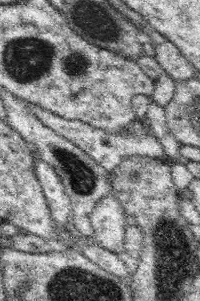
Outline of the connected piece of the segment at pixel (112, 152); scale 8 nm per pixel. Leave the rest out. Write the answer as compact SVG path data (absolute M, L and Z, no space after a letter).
M31 104L30 107L30 110L43 121L43 125L50 127L58 136L68 139L72 144L82 149L90 158L94 159L98 165L109 173L112 172L113 169L116 169L124 159L128 159L128 157L143 156L161 160L166 157L159 140L156 139L152 133L147 135L147 130L140 125L139 121L136 121L132 127L124 129L122 133L114 135L113 133L108 133L105 129L94 128L92 125L83 123L80 120L62 118L54 114L54 112L35 106L34 104Z

